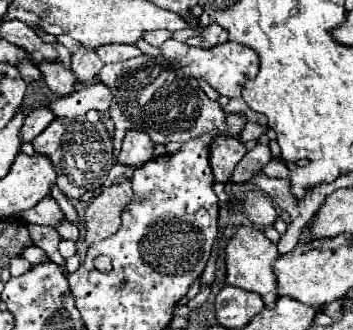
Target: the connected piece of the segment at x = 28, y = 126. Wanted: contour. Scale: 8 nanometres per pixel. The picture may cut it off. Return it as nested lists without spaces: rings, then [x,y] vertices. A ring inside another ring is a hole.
[[[35,108],[33,112],[29,112],[25,116],[25,122],[21,128],[21,144],[33,142],[33,138],[39,136],[53,120],[55,120],[55,116],[53,116],[53,112],[49,112],[49,108]]]

